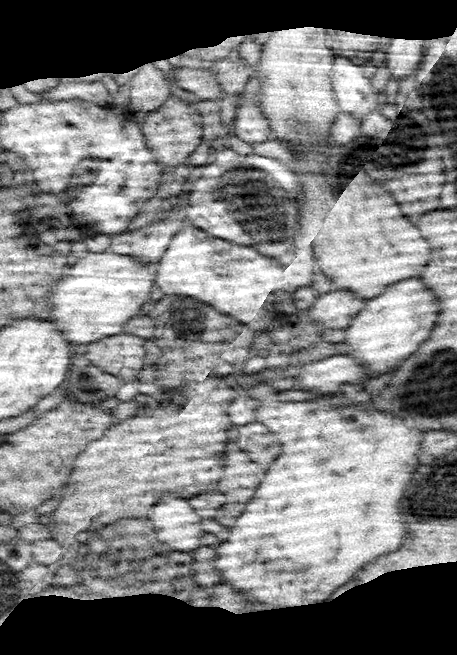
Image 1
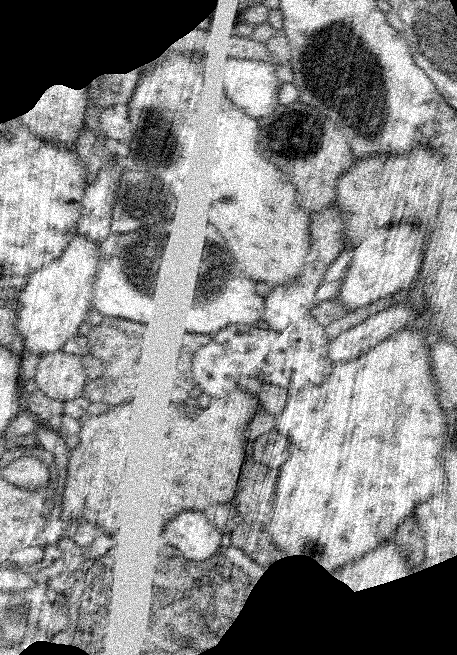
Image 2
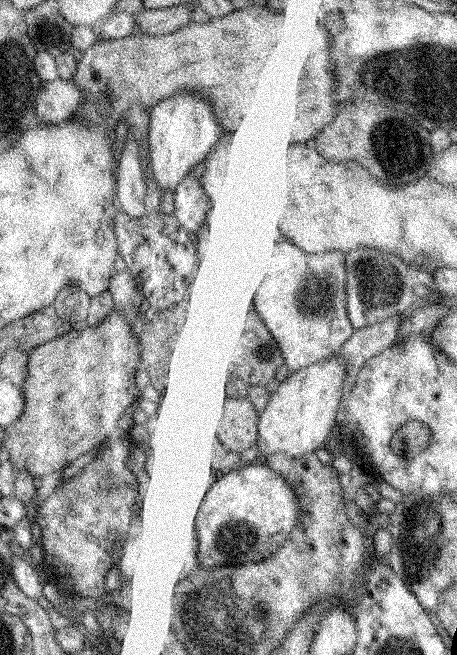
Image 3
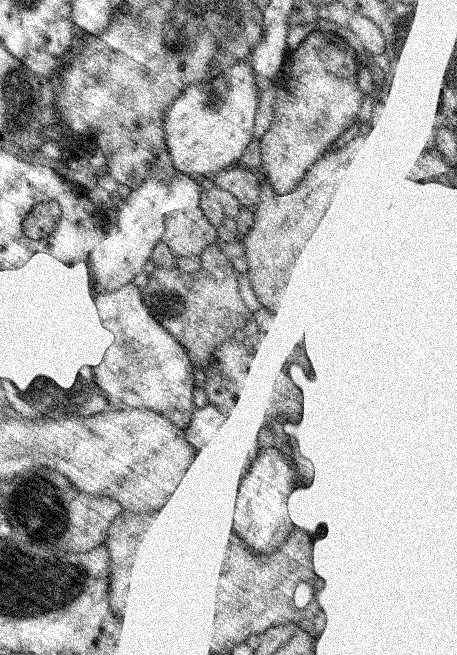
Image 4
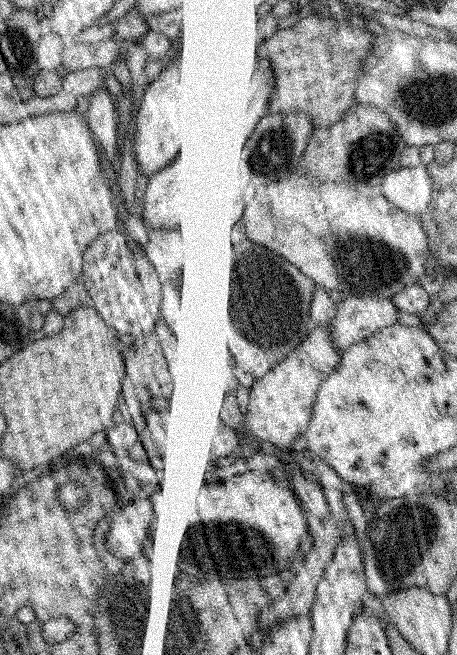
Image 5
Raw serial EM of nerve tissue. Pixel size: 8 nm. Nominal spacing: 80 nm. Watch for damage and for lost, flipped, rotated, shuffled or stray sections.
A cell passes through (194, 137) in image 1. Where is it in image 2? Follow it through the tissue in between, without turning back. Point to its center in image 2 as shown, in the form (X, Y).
(53, 112)

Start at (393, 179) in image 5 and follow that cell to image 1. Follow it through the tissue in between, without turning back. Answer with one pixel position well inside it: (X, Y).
(354, 95)

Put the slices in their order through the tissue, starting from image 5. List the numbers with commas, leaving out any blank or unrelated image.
5, 2, 3, 4, 1

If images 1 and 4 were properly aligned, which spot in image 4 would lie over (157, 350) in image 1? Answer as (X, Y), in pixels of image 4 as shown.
(189, 267)

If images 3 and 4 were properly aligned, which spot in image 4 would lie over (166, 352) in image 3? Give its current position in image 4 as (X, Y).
(215, 287)

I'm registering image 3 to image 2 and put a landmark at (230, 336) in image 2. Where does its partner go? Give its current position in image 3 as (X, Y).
(188, 264)

